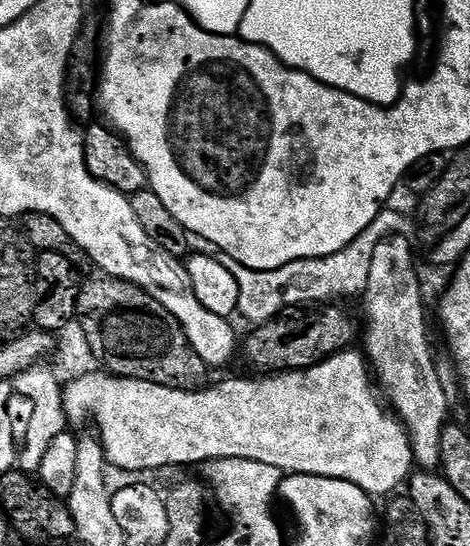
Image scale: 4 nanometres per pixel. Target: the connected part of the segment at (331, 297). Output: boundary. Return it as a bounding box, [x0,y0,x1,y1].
[190,209,407,325]

